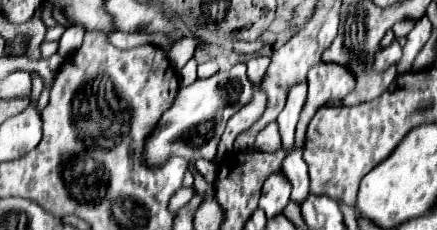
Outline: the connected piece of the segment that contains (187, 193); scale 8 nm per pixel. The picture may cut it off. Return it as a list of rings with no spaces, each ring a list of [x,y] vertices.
[[[194,186],[190,187],[181,187],[175,192],[169,201],[169,210],[176,214],[183,206],[185,206],[194,195],[195,188]]]

